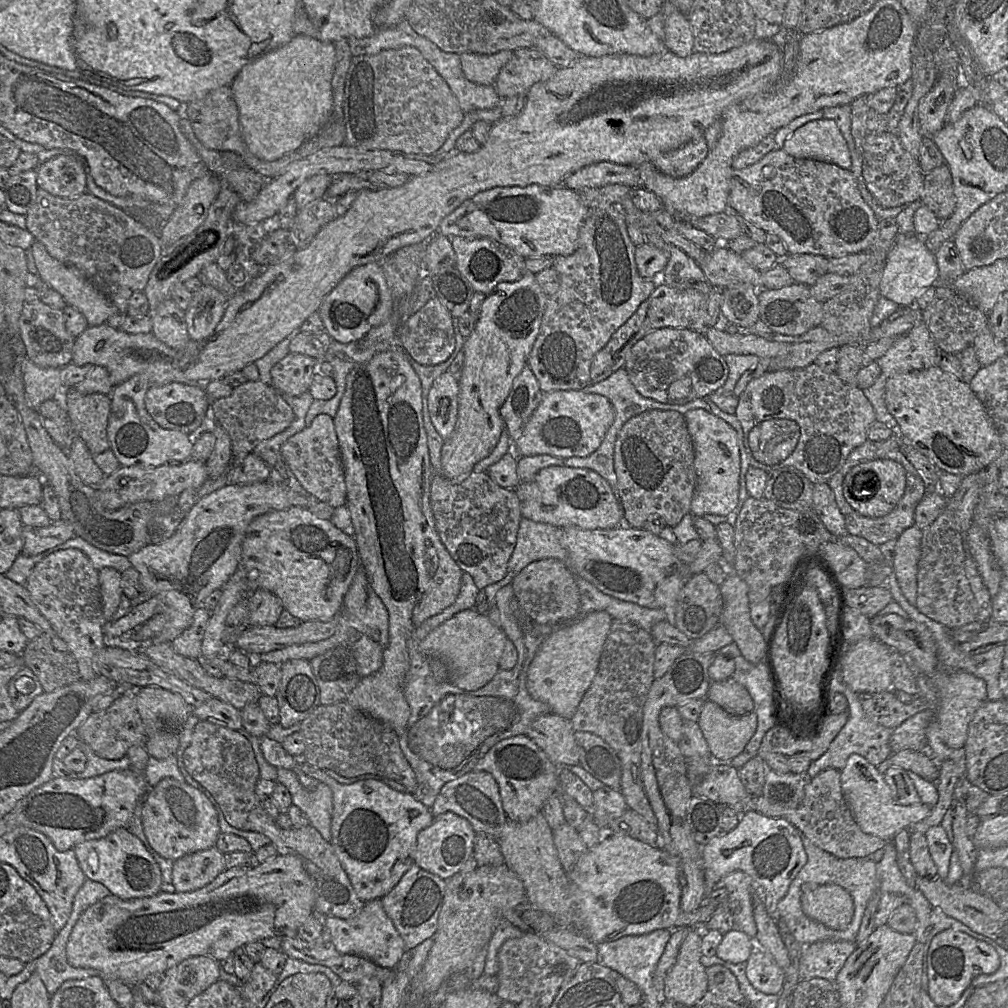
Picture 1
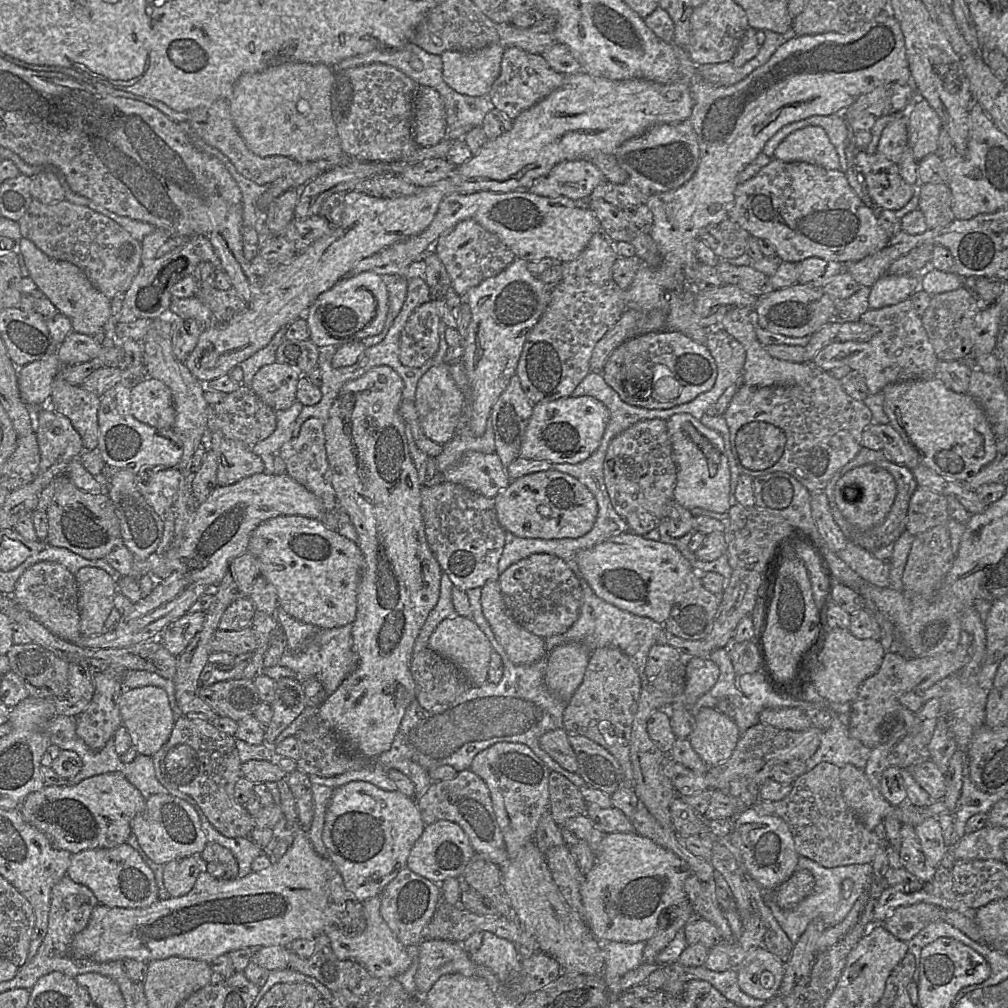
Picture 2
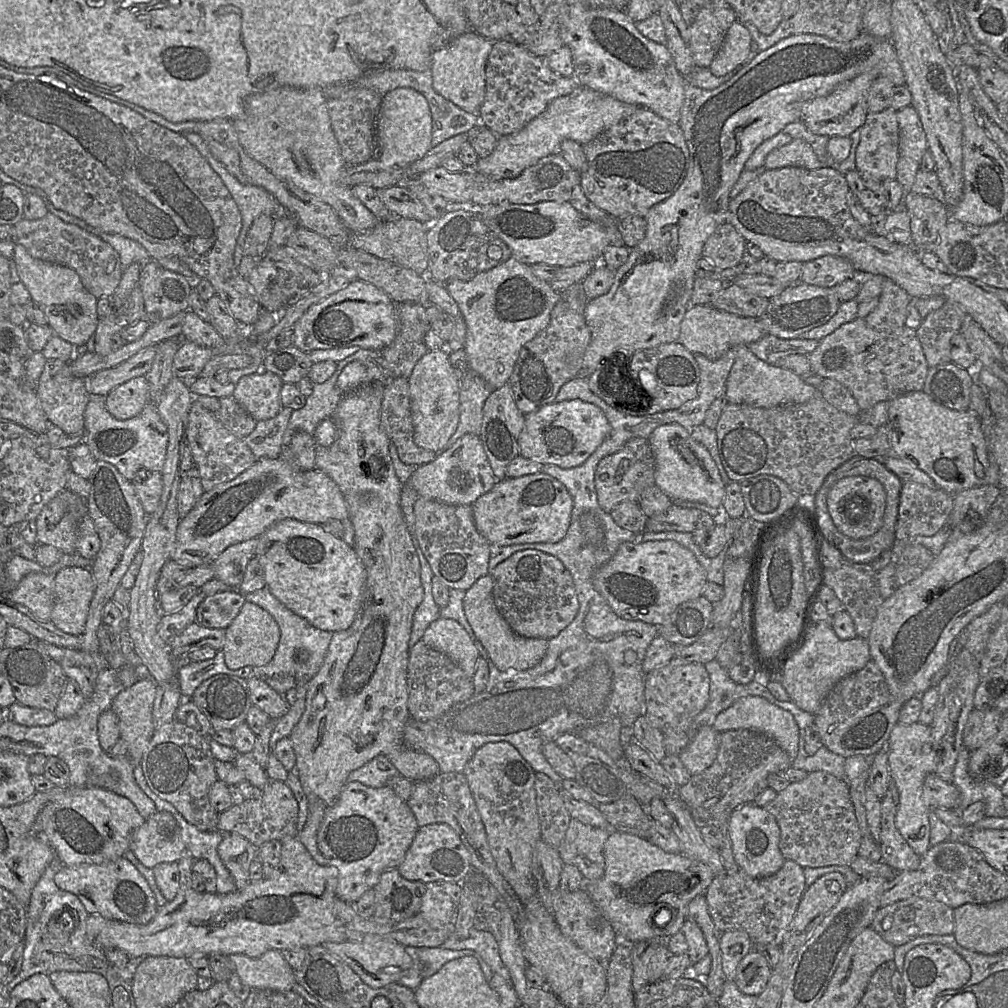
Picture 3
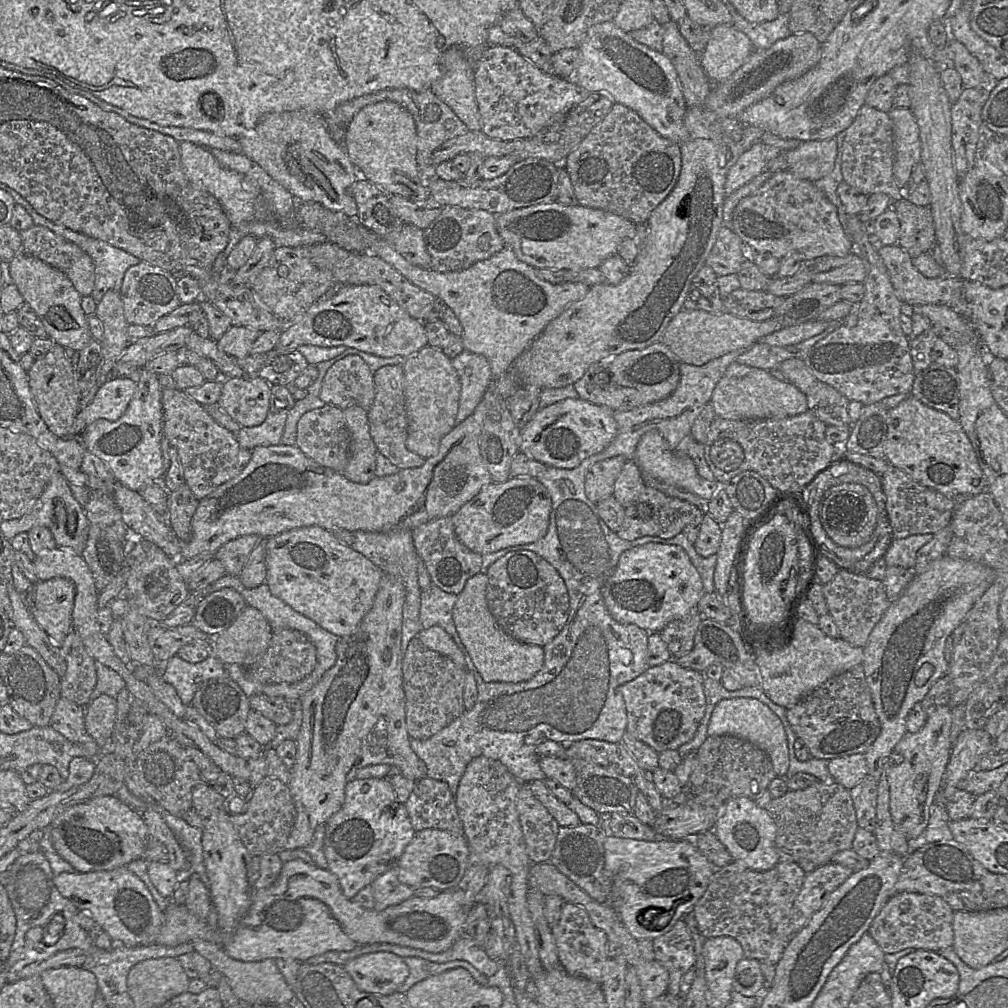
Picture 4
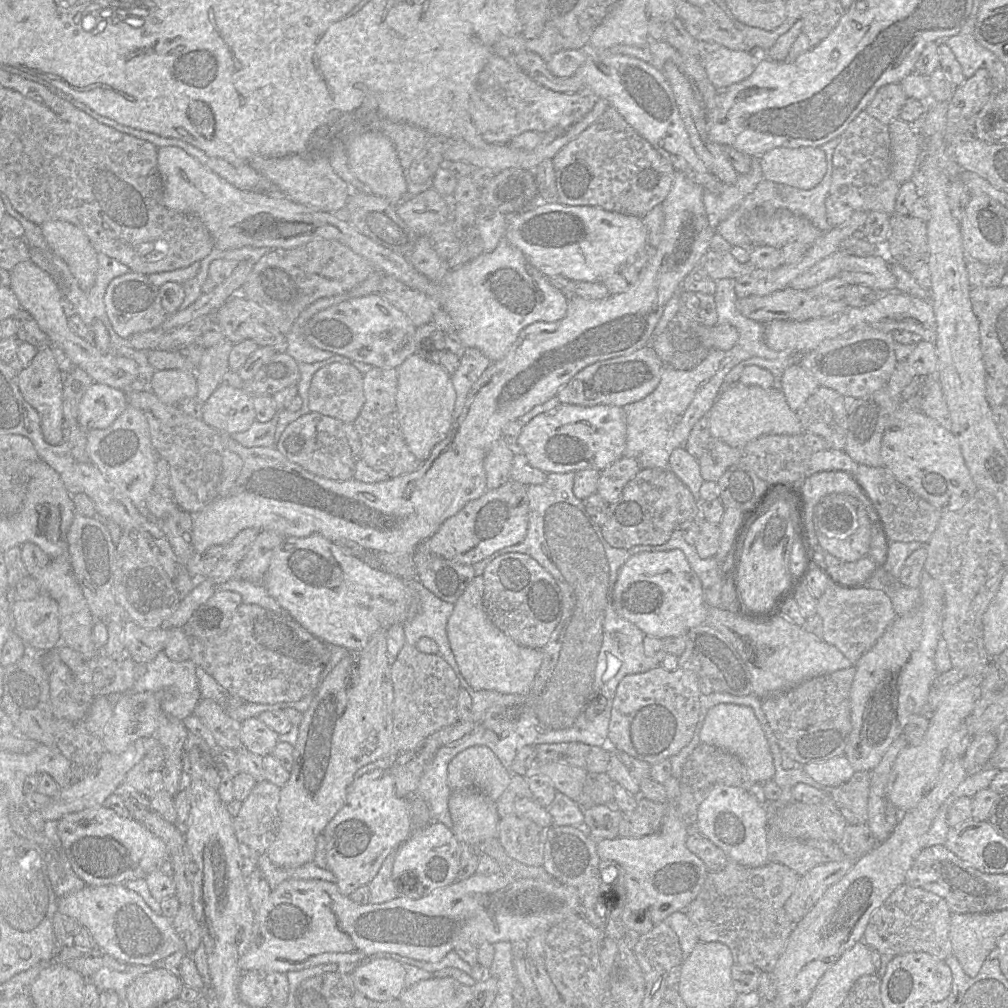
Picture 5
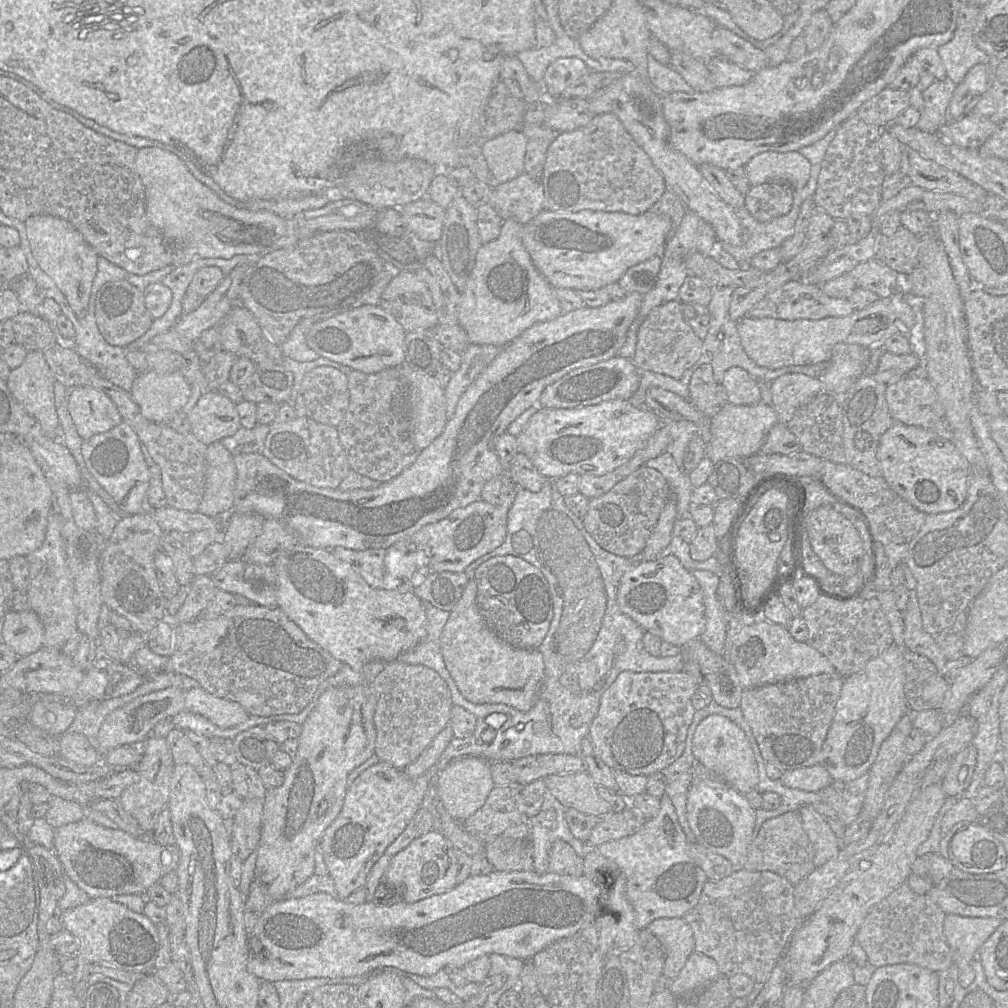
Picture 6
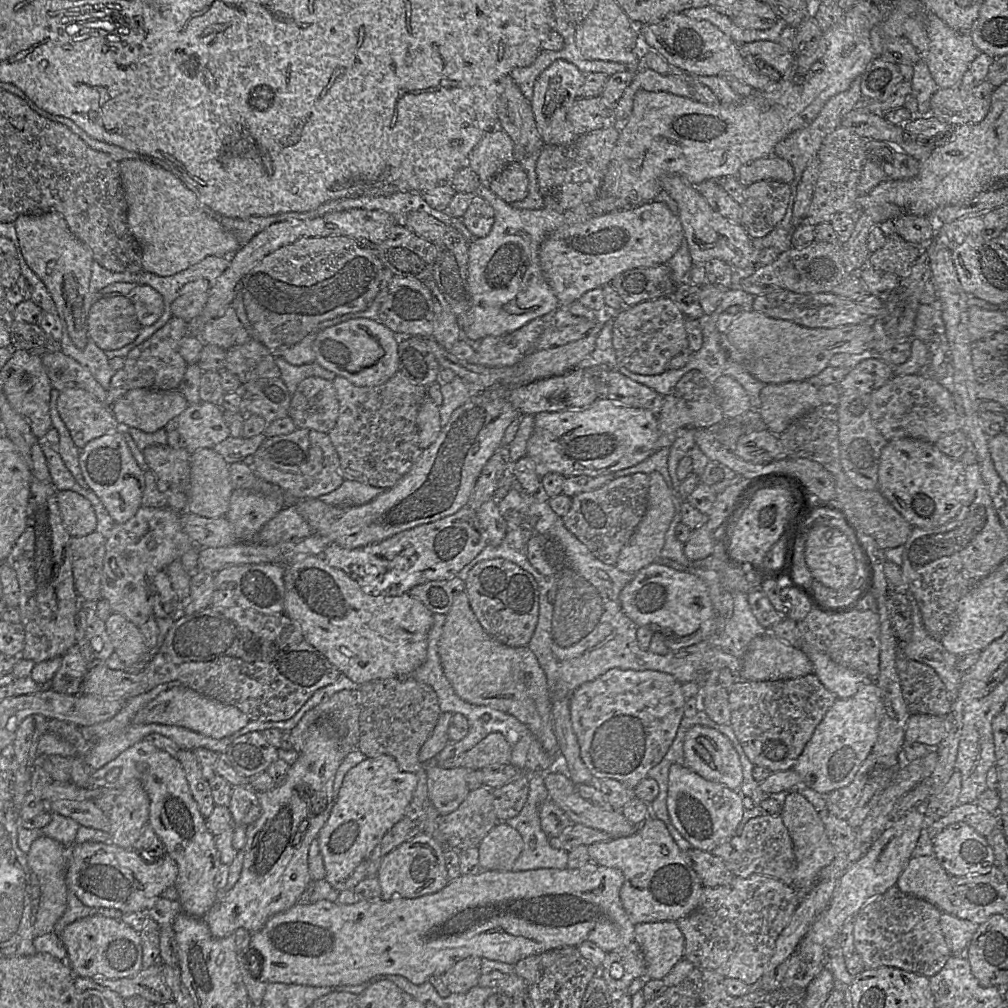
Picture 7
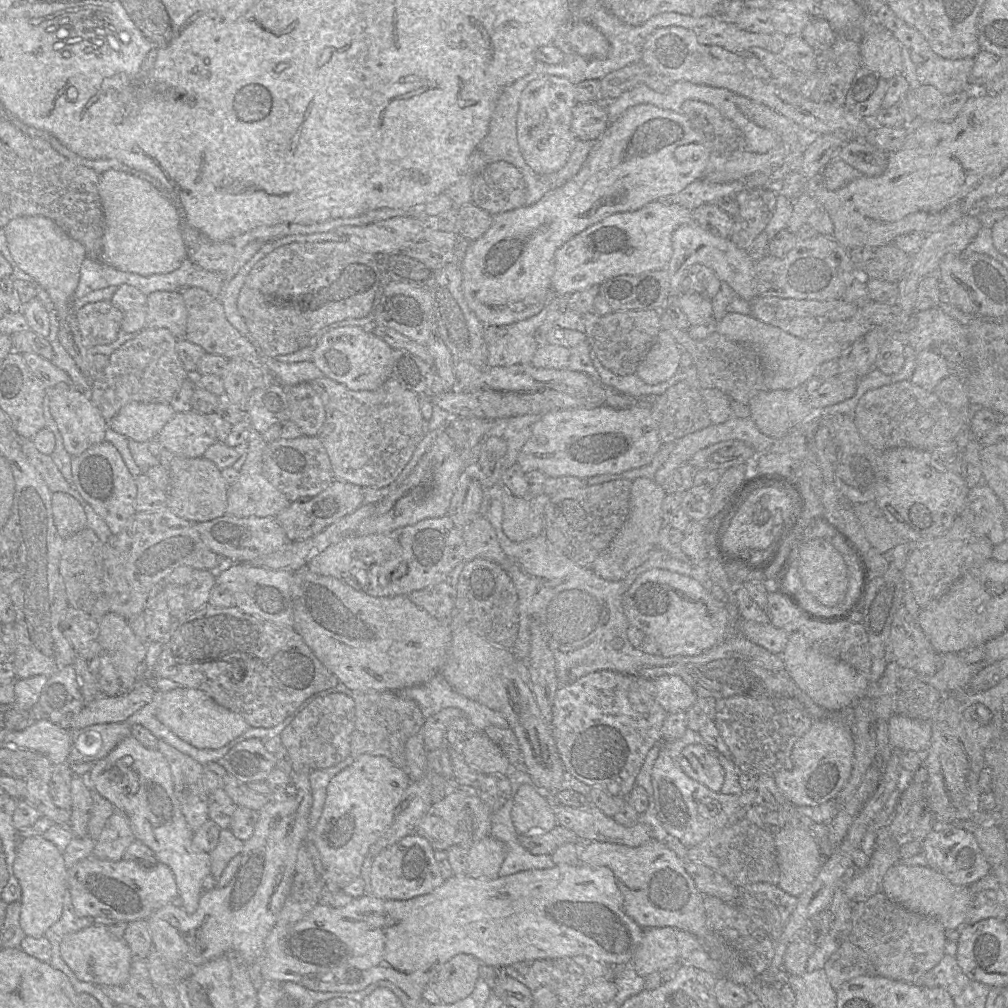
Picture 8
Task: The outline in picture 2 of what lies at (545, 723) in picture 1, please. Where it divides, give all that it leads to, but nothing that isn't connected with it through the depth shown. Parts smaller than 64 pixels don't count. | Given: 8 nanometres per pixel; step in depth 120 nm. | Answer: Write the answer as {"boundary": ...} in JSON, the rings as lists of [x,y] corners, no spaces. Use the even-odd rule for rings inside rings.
{"boundary":[[[557,728],[543,734],[539,740],[541,749],[569,772],[577,771],[575,753],[568,741],[568,732]]]}

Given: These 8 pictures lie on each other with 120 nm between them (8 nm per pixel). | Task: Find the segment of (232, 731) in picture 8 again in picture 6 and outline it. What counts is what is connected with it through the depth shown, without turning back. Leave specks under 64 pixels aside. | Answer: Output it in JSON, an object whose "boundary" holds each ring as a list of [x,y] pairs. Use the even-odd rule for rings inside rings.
{"boundary":[[[200,687],[190,690],[165,688],[138,697],[111,712],[106,717],[98,738],[93,741],[93,745],[103,756],[110,750],[122,746],[138,742],[145,742],[146,744],[147,739],[151,736],[155,726],[160,721],[167,718],[172,719],[182,711],[189,711],[204,716],[222,729],[237,726],[249,717],[247,711],[239,703],[218,698]]]}

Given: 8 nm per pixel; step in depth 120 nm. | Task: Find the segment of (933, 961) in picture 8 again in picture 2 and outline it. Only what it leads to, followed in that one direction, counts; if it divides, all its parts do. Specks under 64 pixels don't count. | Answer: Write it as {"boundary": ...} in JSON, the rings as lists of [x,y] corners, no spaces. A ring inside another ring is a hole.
{"boundary":[[[917,903],[897,908],[882,925],[897,939],[908,942],[930,923],[943,921],[945,913],[936,905]]]}

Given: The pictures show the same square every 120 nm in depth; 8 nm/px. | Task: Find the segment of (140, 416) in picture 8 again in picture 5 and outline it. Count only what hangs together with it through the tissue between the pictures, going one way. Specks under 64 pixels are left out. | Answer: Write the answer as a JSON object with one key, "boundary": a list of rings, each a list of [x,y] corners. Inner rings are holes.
{"boundary":[[[182,369],[156,370],[151,379],[151,392],[169,405],[177,405],[185,398],[197,394],[197,380],[194,371]]]}

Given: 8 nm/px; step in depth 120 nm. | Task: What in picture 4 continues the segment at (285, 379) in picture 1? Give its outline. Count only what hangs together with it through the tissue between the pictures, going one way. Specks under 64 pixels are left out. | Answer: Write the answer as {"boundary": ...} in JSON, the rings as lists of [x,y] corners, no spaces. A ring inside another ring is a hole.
{"boundary":[[[258,375],[228,378],[217,403],[240,427],[259,426],[270,413],[271,387]]]}

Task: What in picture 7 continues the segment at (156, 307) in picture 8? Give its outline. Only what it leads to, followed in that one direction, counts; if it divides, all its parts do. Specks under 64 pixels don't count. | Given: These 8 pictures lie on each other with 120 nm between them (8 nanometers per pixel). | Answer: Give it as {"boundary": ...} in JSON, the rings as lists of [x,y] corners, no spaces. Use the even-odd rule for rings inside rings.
{"boundary":[[[206,279],[185,284],[171,304],[172,316],[190,322],[203,310],[209,297],[211,285]]]}

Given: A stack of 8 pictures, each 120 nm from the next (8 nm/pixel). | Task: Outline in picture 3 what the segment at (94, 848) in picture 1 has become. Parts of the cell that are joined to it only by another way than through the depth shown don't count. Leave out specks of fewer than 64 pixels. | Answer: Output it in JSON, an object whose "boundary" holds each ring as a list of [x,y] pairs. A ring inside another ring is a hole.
{"boundary":[[[124,856],[105,864],[64,865],[55,875],[56,885],[76,895],[86,911],[108,920],[144,925],[157,911],[157,903],[145,878]]]}

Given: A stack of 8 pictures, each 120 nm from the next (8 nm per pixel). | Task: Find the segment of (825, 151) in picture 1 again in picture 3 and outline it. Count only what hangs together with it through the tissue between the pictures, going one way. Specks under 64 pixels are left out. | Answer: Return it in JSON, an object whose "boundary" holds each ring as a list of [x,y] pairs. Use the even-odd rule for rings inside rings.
{"boundary":[[[802,139],[792,141],[780,148],[774,149],[766,157],[764,168],[777,169],[783,167],[801,167],[818,169],[825,166],[810,144]]]}

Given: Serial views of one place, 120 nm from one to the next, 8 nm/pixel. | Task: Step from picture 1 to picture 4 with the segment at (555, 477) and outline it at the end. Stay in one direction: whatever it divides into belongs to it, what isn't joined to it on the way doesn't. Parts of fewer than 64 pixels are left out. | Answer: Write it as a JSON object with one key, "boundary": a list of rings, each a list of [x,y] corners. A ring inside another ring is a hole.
{"boundary":[[[530,476],[510,477],[502,483],[491,482],[451,518],[458,539],[481,555],[520,544],[530,544],[547,532],[551,498],[544,485]]]}

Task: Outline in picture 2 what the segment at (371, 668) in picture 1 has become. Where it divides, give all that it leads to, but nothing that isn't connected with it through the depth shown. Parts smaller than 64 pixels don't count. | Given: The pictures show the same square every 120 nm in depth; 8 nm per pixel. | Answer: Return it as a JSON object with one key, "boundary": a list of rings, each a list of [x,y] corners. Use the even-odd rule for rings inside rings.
{"boundary":[[[352,625],[319,629],[311,640],[299,650],[286,649],[278,665],[293,670],[298,680],[316,678],[322,684],[325,695],[333,693],[341,682],[355,669],[358,656],[353,648]]]}

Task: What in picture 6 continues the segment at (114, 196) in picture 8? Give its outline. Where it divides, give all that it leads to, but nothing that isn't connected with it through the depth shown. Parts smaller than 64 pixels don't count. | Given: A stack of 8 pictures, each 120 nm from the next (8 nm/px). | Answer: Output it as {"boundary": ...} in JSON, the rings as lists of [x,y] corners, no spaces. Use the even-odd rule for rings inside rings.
{"boundary":[[[159,147],[139,149],[134,164],[145,189],[146,215],[149,222],[165,238],[179,245],[171,264],[175,267],[184,266],[199,258],[229,259],[241,254],[265,255],[277,249],[291,247],[304,238],[320,233],[306,228],[297,229],[297,222],[293,218],[285,219],[270,211],[239,209],[226,203],[216,192],[196,179],[182,159],[168,150]]]}

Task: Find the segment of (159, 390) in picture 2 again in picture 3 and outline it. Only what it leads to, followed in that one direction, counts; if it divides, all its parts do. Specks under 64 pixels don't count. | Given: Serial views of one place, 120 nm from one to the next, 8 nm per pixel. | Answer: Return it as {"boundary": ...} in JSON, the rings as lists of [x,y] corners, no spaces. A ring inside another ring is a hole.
{"boundary":[[[145,376],[123,383],[106,395],[106,407],[118,420],[138,416],[150,399],[149,384]]]}

